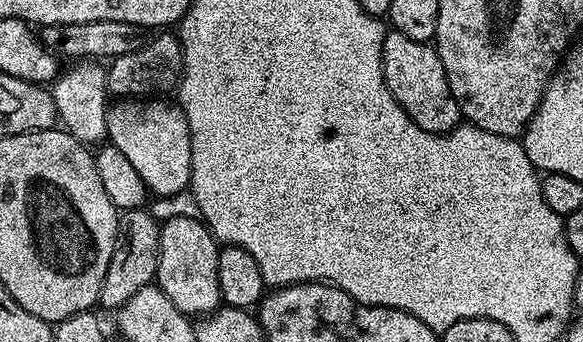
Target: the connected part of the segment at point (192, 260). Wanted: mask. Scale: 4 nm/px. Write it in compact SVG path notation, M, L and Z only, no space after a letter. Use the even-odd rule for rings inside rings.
M171 216L167 221L162 221L155 280L157 287L167 295L169 302L173 302L173 306L177 306L177 310L185 314L210 314L221 304L217 286L220 245L202 219L192 216Z

